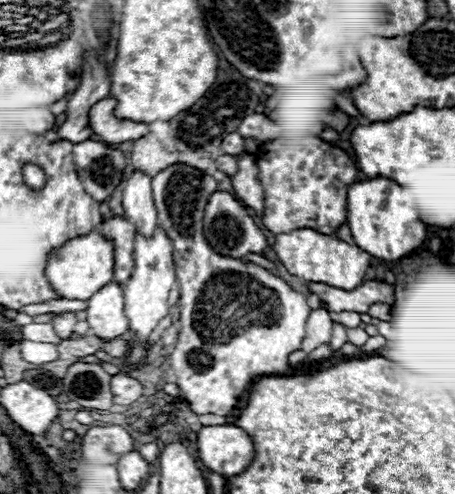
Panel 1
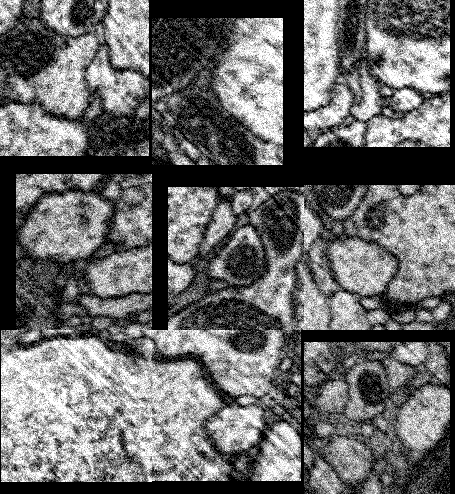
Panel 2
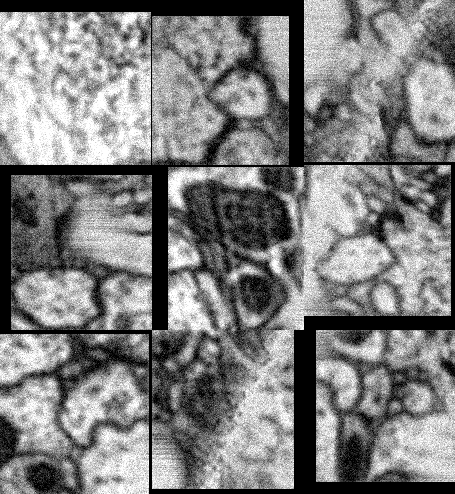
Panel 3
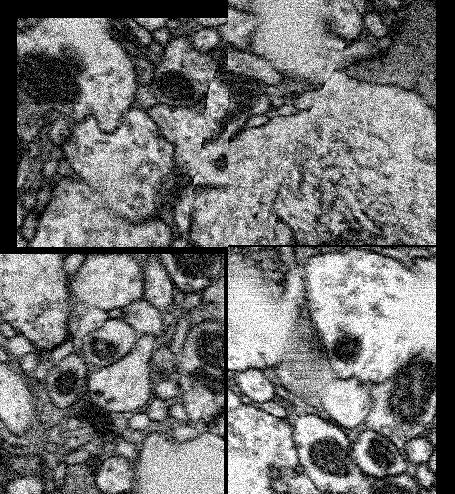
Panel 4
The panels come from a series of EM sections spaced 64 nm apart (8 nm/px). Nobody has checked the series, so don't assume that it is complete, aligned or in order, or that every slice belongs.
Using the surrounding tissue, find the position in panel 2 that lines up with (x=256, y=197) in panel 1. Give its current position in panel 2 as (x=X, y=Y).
(x=212, y=231)

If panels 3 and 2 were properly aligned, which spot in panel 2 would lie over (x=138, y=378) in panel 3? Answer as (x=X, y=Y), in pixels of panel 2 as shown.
(x=144, y=117)

